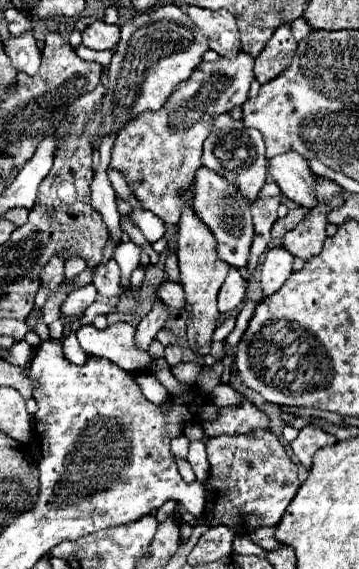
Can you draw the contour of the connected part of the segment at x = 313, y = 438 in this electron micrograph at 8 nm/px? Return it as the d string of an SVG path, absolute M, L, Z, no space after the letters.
M306 425L306 427L298 433L298 437L290 443L290 447L292 447L296 459L298 459L306 469L310 469L310 467L312 467L312 457L314 457L314 453L316 453L320 447L330 445L330 443L336 443L336 437L328 435L326 431L318 429L316 425Z

